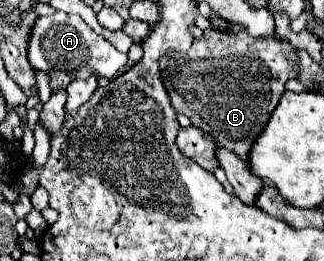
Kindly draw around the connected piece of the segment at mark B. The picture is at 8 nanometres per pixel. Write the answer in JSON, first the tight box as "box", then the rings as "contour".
{"box":[159,28,299,162],"contour":[[[209,28],[203,30],[203,38],[193,40],[193,46],[185,54],[165,54],[165,58],[161,58],[159,62],[159,68],[175,112],[185,114],[193,126],[205,130],[209,136],[213,136],[215,142],[221,142],[221,146],[237,152],[241,160],[247,162],[247,154],[257,134],[265,128],[271,112],[279,104],[281,94],[285,92],[285,82],[291,78],[299,78],[299,64],[295,62],[295,58],[297,50],[277,34],[253,38],[247,30],[239,30],[237,34],[233,34],[229,30]]]}

